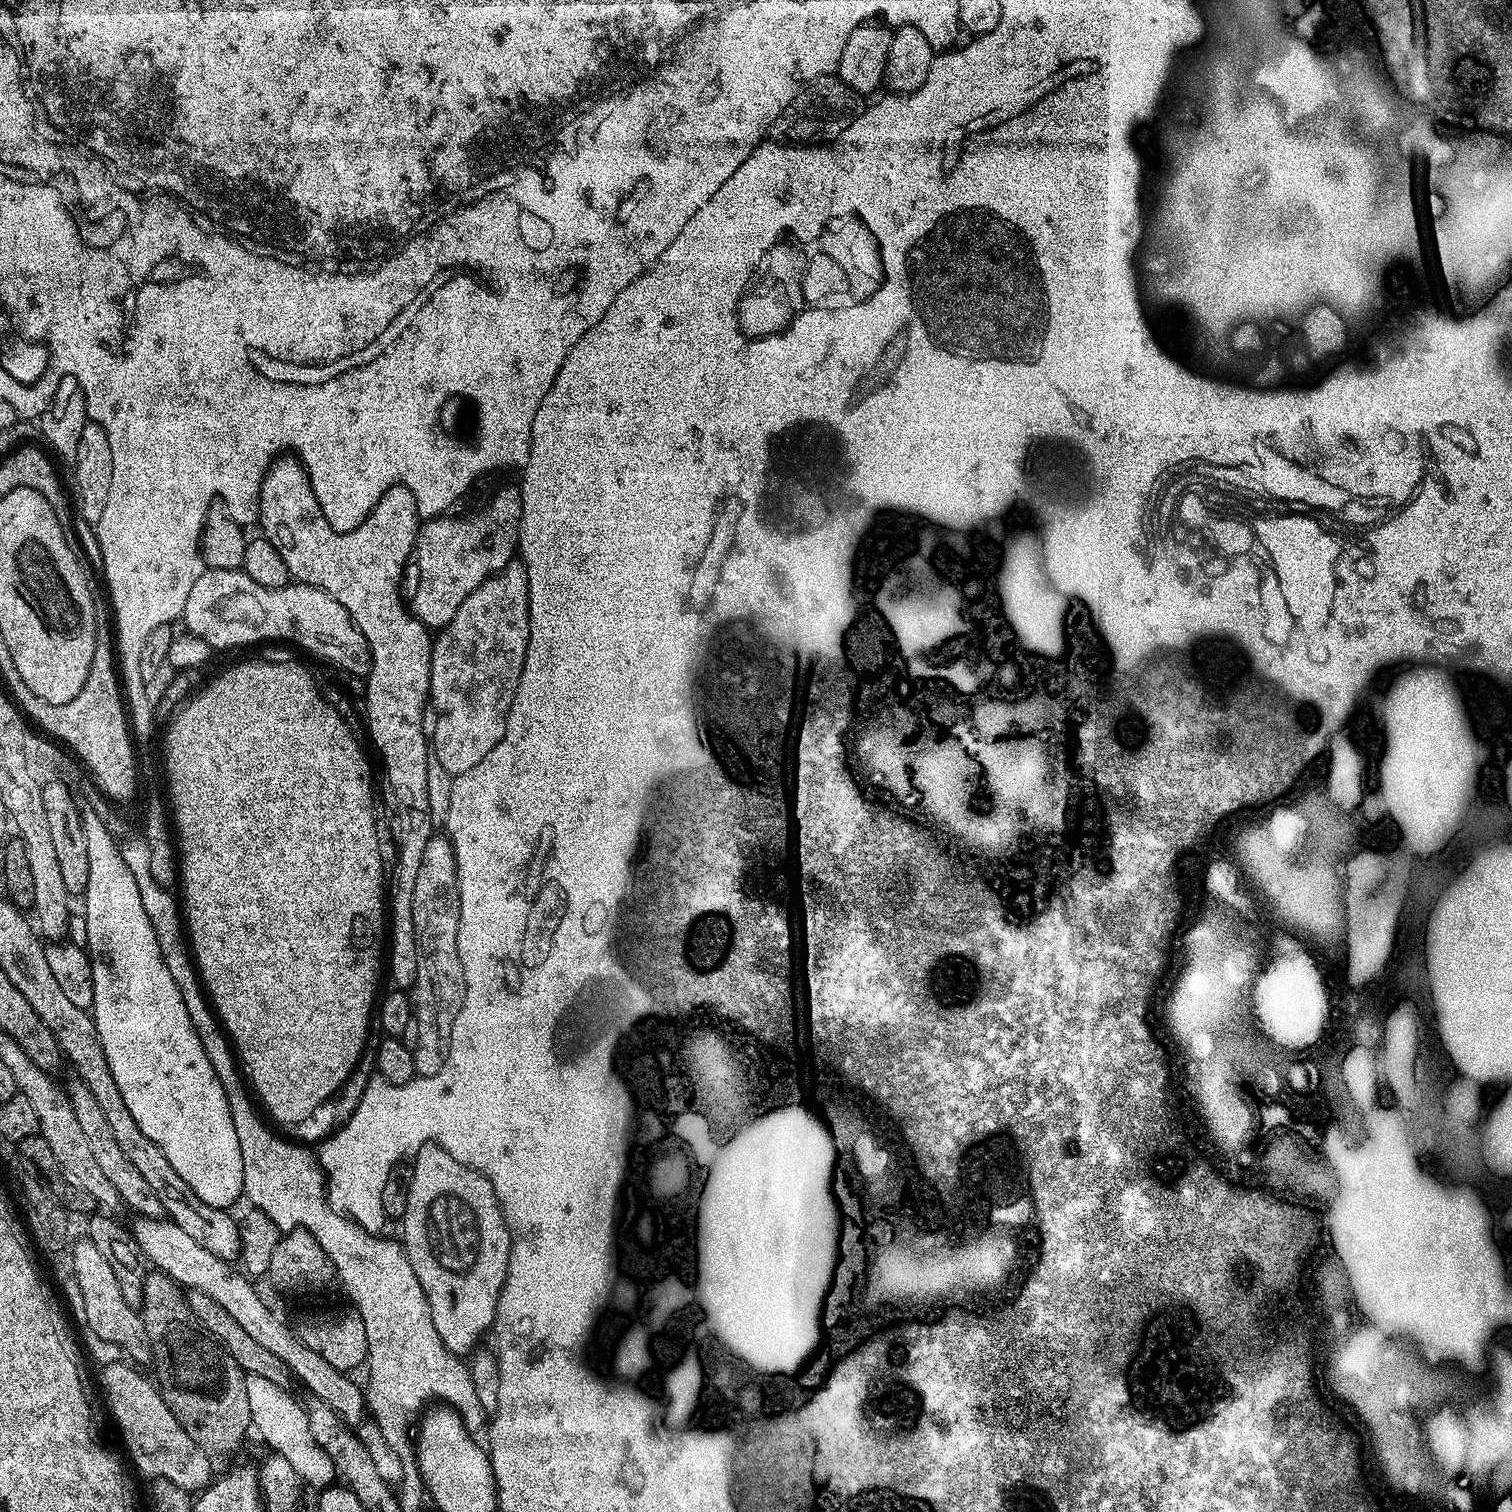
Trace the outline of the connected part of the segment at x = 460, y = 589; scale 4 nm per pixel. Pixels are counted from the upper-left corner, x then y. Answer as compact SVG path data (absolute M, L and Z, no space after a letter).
M519 487L500 488L488 504L485 512L476 512L464 520L464 528L456 528L456 524L449 518L433 518L423 525L422 534L416 537L414 549L414 565L420 577L416 580L416 597L410 600L410 611L429 630L444 628L458 614L458 606L486 582L486 578L495 572L501 572L507 564L513 563L518 552L520 539L520 519L522 518L522 498Z

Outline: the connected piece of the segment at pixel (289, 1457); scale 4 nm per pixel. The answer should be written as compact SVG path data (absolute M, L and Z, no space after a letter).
M259 1374L246 1375L246 1398L250 1398L250 1418L254 1432L272 1447L273 1453L286 1458L286 1462L294 1466L294 1474L298 1474L309 1489L323 1490L337 1479L336 1471L330 1458L317 1446L310 1434L305 1405L299 1404L290 1393L288 1388L278 1386Z

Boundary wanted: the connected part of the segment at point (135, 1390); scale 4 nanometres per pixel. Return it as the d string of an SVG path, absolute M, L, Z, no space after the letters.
M128 1362L105 1364L99 1371L104 1400L120 1427L120 1436L137 1470L152 1480L174 1482L174 1486L182 1486L182 1490L189 1494L207 1488L214 1479L213 1461L208 1453L197 1448L190 1434L182 1430L178 1418L174 1418L170 1406L166 1406L164 1397L160 1395L159 1387L149 1377L148 1381L139 1367Z

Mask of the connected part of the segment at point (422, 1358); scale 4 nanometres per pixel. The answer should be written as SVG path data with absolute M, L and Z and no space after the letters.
M137 835L120 844L120 853L122 858L126 858L126 866L130 866L130 874L134 874L138 882L138 894L142 894L146 918L150 918L150 926L154 926L166 970L170 970L174 977L174 986L178 986L182 1002L186 1002L186 1014L190 1014L190 1022L202 1042L202 1050L206 1050L206 1058L210 1058L210 1066L214 1066L214 1074L218 1074L222 1090L226 1090L230 1118L234 1118L234 1131L238 1134L238 1146L242 1149L244 1196L255 1211L265 1212L281 1233L291 1233L296 1229L312 1233L329 1256L338 1284L344 1287L345 1294L352 1299L349 1300L351 1307L358 1310L362 1326L366 1326L367 1411L382 1430L387 1445L401 1458L402 1474L413 1474L417 1467L414 1440L410 1433L429 1402L443 1402L458 1412L469 1432L480 1434L485 1431L486 1413L478 1398L478 1390L474 1390L474 1378L470 1378L467 1363L446 1350L442 1338L438 1338L422 1282L418 1282L418 1274L414 1274L403 1247L397 1241L395 1244L392 1240L383 1240L383 1235L369 1234L343 1212L337 1212L328 1203L326 1177L317 1153L300 1144L291 1144L268 1129L269 1121L262 1115L242 1075L232 1042L200 983L194 957L186 943L181 905L177 897L175 900L171 896L173 893L169 889L154 882L150 875L149 841L144 841L143 835Z

